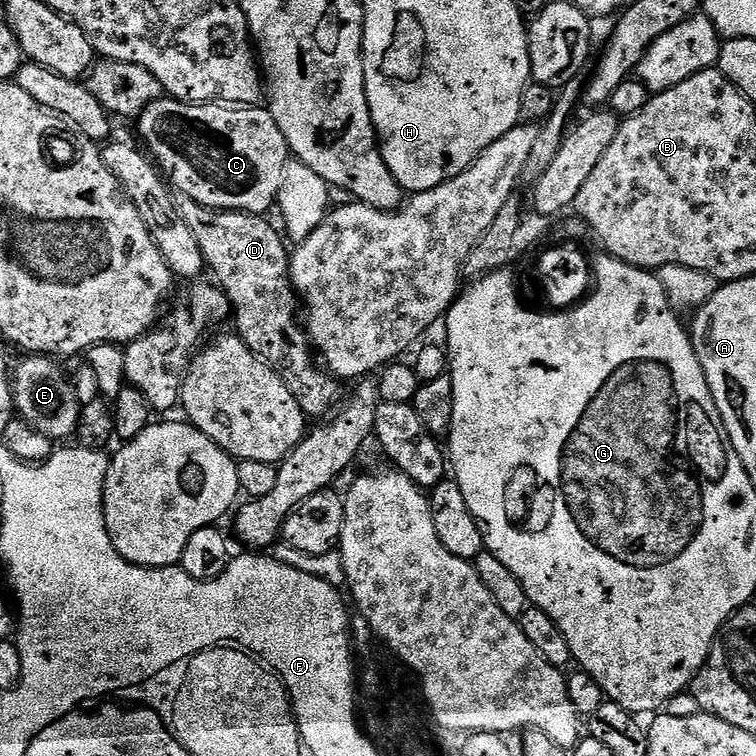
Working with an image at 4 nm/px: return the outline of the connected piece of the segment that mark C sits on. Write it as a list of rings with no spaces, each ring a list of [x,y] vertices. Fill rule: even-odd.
[[[165,98],[151,104],[150,107],[138,117],[138,125],[140,124],[140,136],[145,140],[147,151],[151,157],[159,164],[163,175],[174,185],[175,191],[181,192],[184,196],[189,196],[196,204],[201,204],[202,207],[208,208],[204,210],[215,210],[218,212],[249,212],[255,216],[271,213],[274,205],[280,199],[280,187],[284,181],[284,171],[290,159],[288,151],[288,143],[282,134],[282,130],[278,130],[278,122],[274,122],[271,111],[264,106],[229,106],[226,104],[187,104],[181,100]]]

